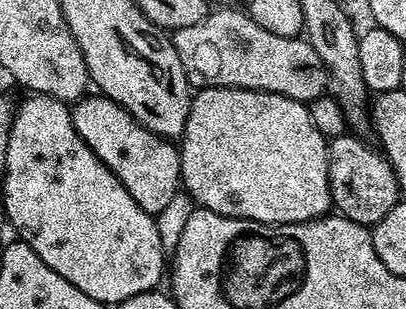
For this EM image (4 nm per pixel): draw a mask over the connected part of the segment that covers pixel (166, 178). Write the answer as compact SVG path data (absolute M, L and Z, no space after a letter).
M100 94L84 95L72 105L71 111L73 125L79 138L83 138L83 142L87 142L87 146L91 146L93 153L112 170L115 178L119 178L119 182L123 182L127 194L131 194L131 198L135 198L135 202L144 212L156 214L171 203L171 198L175 198L182 187L181 154L178 145L172 139L156 136L151 130L144 128L123 106L119 106L111 98Z

